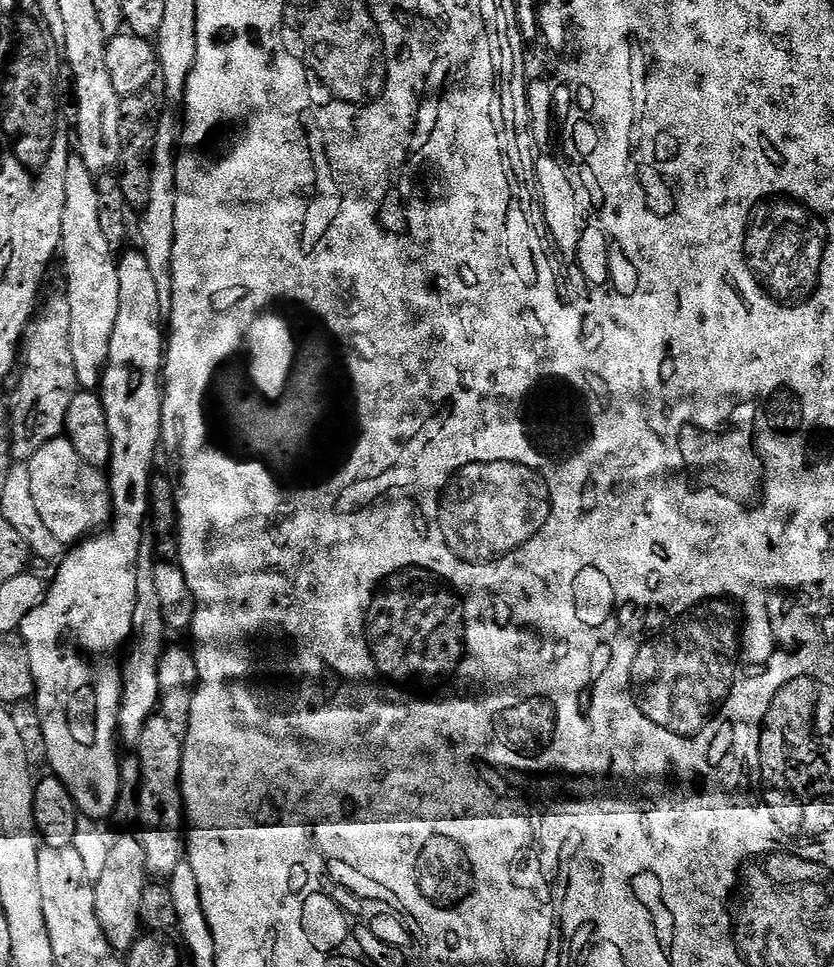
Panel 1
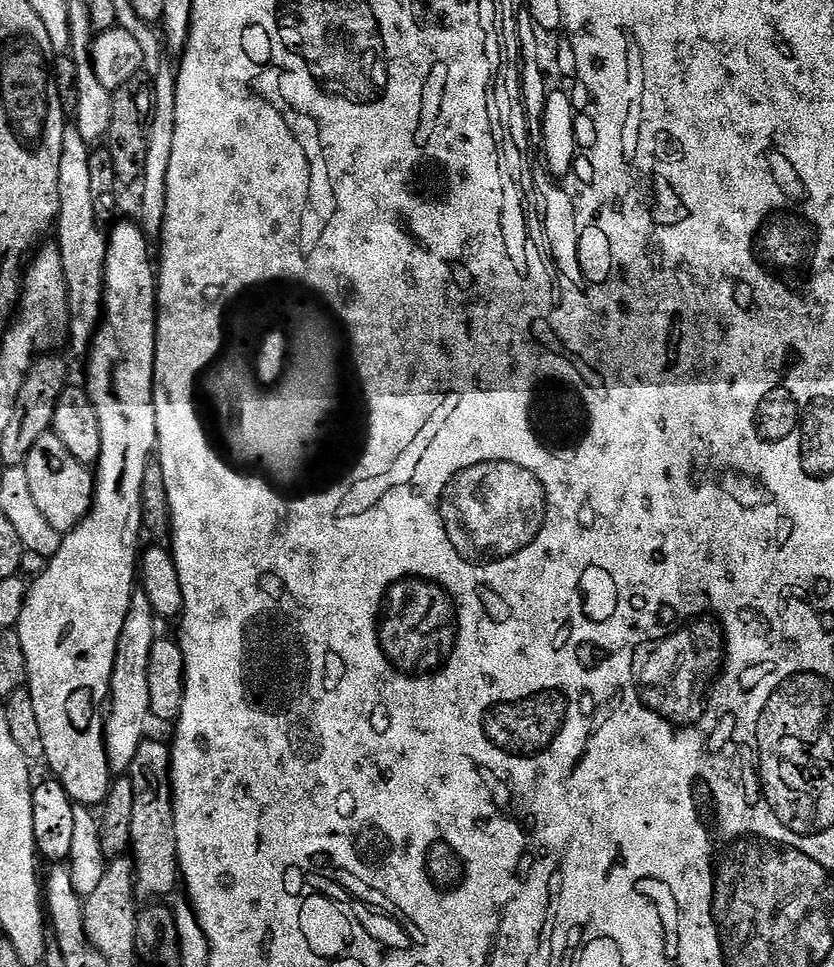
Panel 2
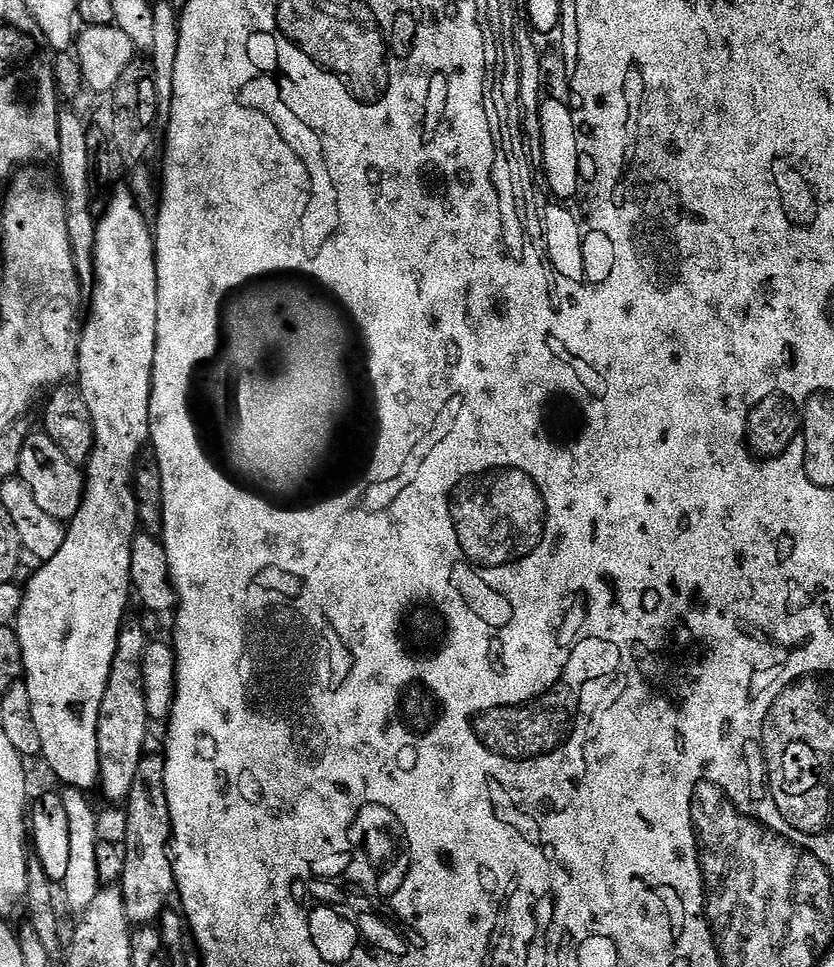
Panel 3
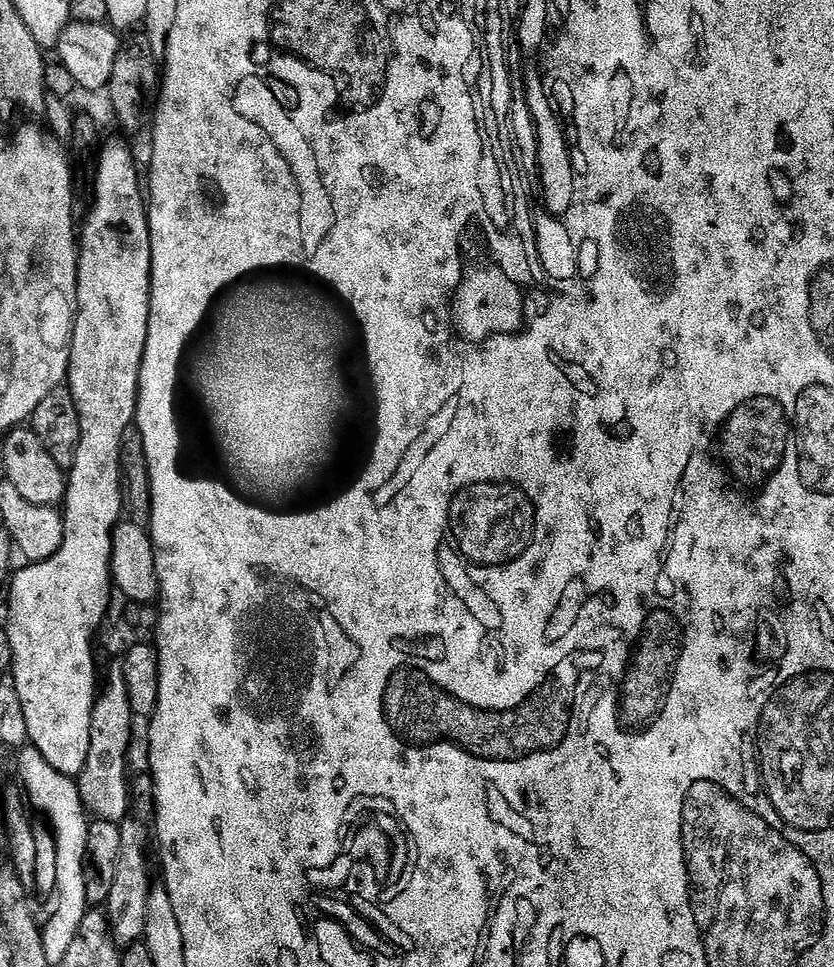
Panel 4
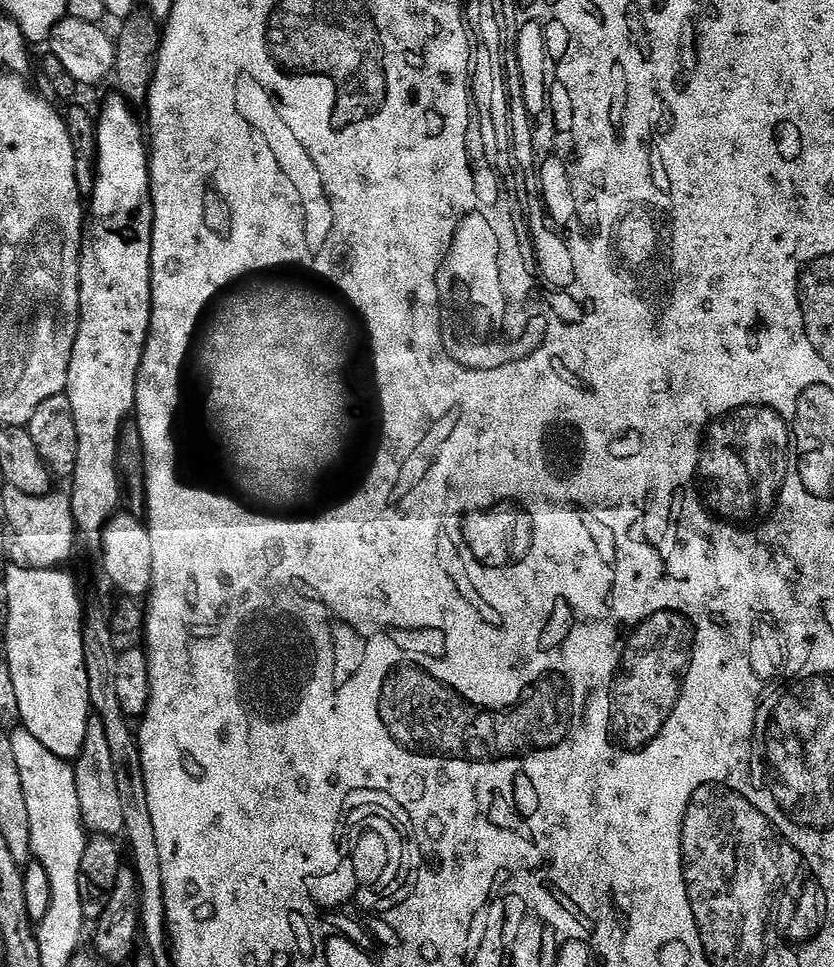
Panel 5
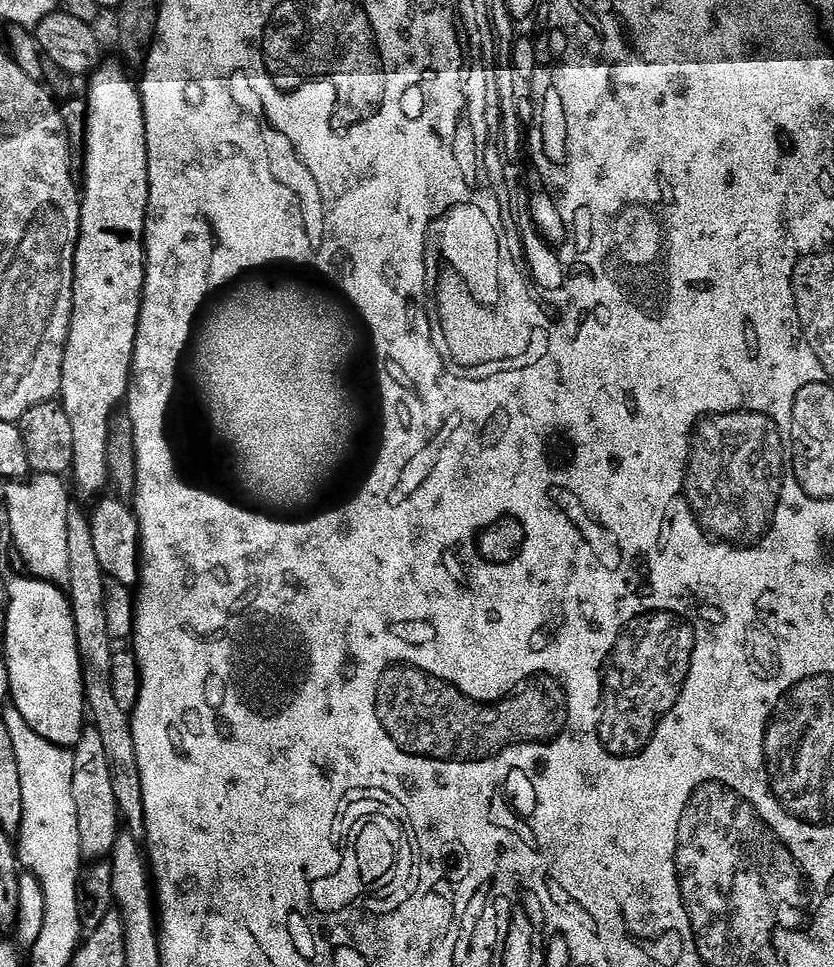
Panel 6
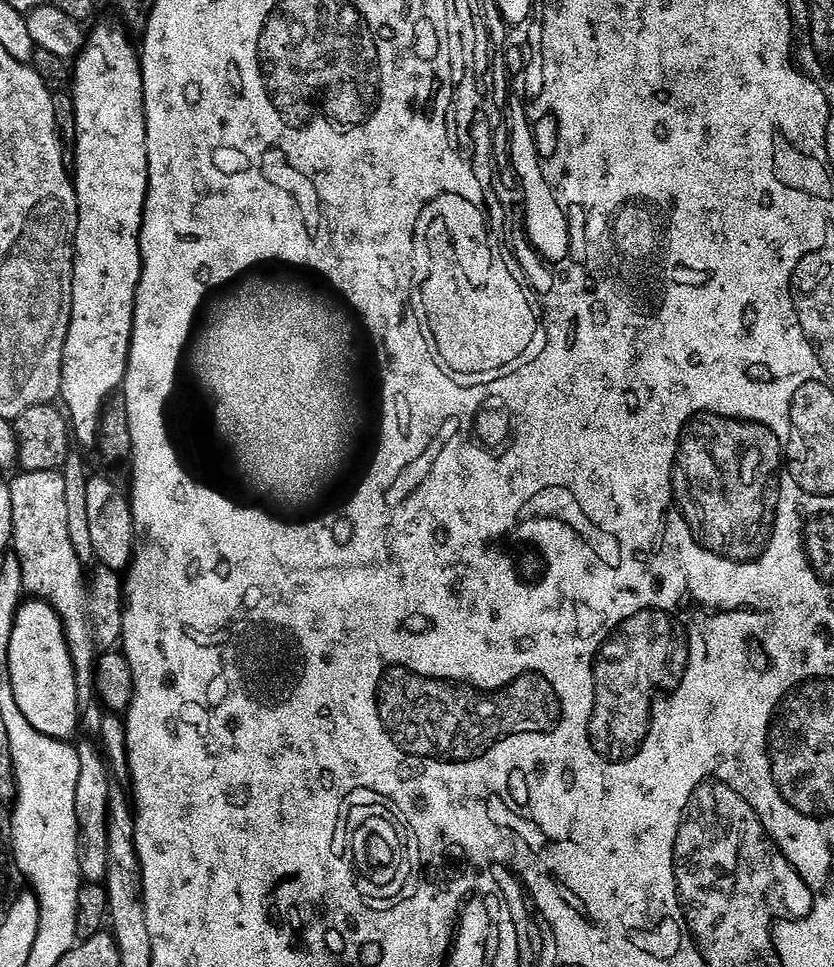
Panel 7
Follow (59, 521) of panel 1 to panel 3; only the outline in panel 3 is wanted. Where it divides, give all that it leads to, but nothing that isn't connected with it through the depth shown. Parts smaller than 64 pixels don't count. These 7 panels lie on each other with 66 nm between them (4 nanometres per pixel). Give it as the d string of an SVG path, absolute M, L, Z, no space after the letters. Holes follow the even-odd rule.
M43 430L33 431L26 438L20 455L18 479L30 486L30 494L34 494L34 502L38 502L41 510L46 510L50 518L61 522L71 522L78 514L80 501L84 499L85 473L81 465L70 462L66 454L62 454L58 444Z

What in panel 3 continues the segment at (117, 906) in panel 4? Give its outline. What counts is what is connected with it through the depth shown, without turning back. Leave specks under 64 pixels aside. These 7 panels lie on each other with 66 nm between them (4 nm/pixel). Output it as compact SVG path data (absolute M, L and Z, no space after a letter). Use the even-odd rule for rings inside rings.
M145 754L138 762L136 781L130 786L126 801L126 846L124 847L124 871L118 886L124 895L126 918L129 925L153 923L165 910L168 899L176 891L174 866L172 865L172 823L170 808L166 802L166 770L163 755Z

